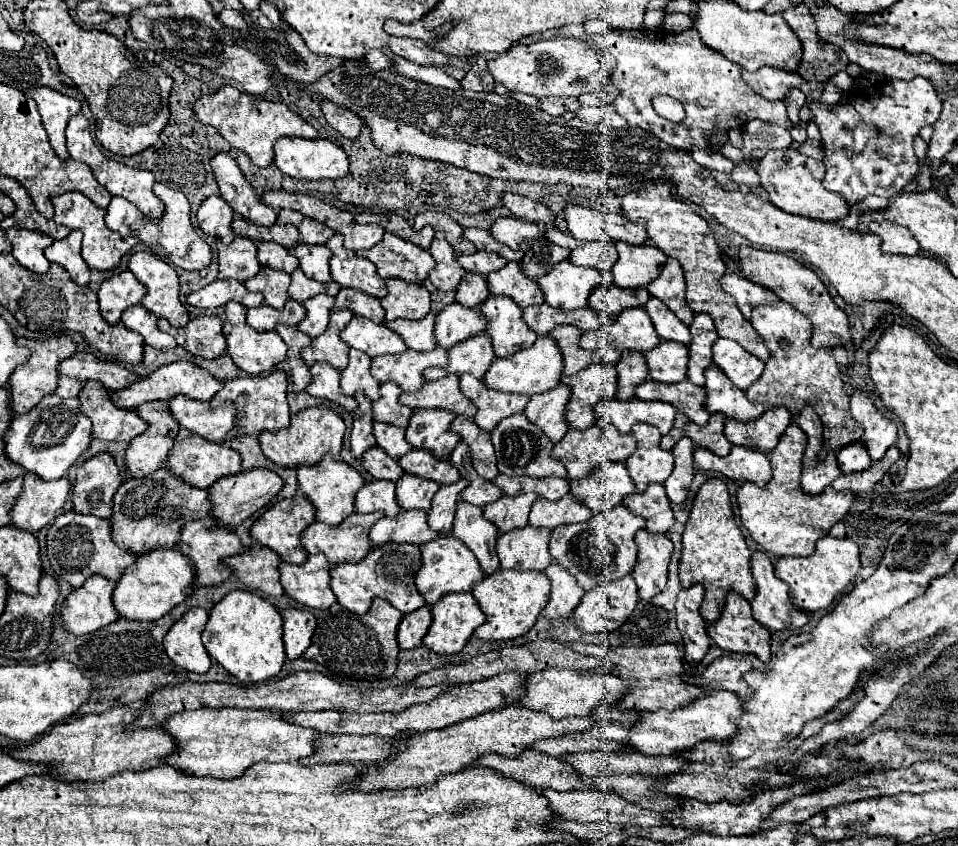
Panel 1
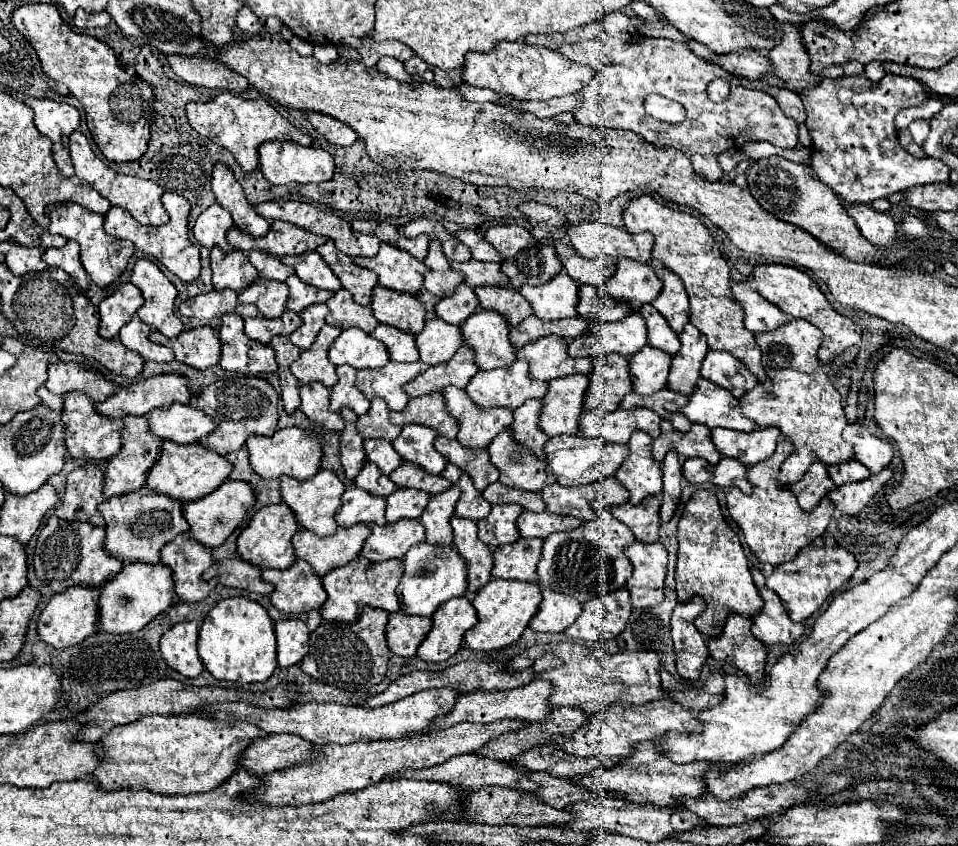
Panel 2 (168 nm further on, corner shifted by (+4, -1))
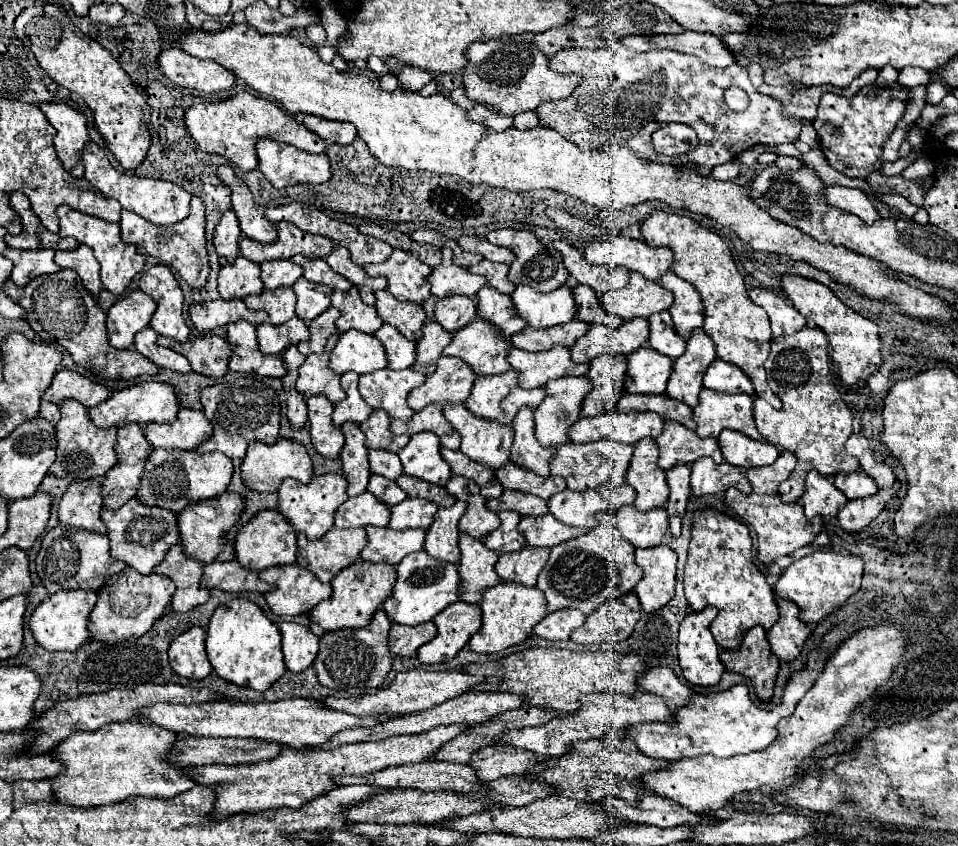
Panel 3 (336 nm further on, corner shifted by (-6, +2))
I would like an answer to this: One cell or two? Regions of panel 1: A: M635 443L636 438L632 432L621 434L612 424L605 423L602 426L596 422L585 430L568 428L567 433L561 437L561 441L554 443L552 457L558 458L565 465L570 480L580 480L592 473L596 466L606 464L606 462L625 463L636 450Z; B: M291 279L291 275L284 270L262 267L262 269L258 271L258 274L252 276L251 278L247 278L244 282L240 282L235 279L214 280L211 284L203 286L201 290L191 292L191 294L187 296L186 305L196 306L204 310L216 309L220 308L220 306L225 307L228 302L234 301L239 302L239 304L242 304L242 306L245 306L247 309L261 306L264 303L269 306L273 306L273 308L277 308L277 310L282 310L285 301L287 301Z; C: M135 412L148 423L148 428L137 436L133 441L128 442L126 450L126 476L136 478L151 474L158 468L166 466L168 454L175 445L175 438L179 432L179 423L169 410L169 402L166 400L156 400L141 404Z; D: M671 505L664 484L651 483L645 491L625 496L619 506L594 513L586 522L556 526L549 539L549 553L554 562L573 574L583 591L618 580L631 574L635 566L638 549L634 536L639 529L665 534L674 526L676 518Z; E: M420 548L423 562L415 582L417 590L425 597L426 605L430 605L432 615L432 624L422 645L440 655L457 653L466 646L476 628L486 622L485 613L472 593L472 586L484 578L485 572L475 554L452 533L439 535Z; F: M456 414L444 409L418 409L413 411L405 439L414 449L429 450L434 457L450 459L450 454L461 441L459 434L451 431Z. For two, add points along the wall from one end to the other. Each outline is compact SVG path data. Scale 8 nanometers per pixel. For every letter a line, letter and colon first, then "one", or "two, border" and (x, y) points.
A: one
B: two, border (244, 282), (248, 289), (258, 291), (262, 295), (264, 302)
C: one
D: two, border (622, 502), (645, 520), (646, 528)
E: two, border (471, 591), (450, 591), (430, 605)
F: one

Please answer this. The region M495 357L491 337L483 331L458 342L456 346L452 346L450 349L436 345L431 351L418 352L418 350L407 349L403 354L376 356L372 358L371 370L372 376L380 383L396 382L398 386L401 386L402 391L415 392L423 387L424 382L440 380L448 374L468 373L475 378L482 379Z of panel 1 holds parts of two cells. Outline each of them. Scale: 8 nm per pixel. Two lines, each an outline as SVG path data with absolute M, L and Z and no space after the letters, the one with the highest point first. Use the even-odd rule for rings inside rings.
M483 331L452 346L447 364L443 367L425 369L423 377L425 381L433 381L440 380L448 374L468 373L482 379L495 357L491 337Z
M436 345L431 351L410 350L403 354L383 354L372 358L372 376L380 383L396 382L402 391L415 392L423 387L424 370L443 367L449 360L450 349Z

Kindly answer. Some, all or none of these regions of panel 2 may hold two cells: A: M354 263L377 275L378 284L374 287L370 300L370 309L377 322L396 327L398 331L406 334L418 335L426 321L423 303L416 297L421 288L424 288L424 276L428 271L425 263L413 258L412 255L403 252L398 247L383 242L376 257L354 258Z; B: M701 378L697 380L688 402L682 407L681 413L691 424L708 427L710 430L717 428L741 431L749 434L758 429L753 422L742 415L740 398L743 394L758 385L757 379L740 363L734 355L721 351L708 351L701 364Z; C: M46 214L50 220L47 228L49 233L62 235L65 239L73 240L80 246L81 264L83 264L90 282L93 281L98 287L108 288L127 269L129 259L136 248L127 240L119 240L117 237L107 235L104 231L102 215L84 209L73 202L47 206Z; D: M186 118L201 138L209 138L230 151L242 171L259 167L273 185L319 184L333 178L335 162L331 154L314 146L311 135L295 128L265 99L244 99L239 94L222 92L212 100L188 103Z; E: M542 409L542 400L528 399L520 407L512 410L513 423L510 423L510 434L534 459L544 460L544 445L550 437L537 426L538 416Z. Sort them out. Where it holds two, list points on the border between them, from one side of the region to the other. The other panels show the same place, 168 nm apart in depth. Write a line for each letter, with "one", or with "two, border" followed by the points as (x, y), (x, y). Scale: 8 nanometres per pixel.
A: two, border (378, 283), (380, 286), (415, 296)
B: two, border (701, 378), (705, 377), (724, 387), (738, 399)
C: one
D: two, border (313, 146), (302, 146), (299, 143), (288, 140), (267, 140), (256, 149), (259, 166)
E: one

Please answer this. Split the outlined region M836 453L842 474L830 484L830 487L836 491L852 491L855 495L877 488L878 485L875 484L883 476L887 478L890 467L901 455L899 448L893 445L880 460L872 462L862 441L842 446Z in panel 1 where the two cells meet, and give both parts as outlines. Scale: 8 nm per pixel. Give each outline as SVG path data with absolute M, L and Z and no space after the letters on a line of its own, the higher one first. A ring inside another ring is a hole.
M862 441L842 446L836 453L839 468L845 474L866 470L872 464L869 451Z
M893 445L887 449L880 460L872 462L869 468L853 473L842 473L839 478L830 484L830 487L836 491L852 491L855 495L877 488L878 485L875 484L883 476L887 478L890 467L900 458L900 455L899 448Z

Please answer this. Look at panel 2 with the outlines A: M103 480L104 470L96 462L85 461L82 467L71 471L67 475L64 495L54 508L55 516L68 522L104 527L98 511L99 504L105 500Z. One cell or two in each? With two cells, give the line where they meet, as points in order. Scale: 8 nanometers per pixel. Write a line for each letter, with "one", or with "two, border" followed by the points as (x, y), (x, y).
A: one

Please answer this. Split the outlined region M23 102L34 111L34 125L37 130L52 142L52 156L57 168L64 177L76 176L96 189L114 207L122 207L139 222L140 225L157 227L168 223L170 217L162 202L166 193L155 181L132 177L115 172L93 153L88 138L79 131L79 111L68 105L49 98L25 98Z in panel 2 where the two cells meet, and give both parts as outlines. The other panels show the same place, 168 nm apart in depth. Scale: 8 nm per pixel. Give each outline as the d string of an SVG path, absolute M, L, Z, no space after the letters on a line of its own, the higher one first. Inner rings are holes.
M25 98L23 102L34 111L34 125L52 142L52 156L64 177L74 176L70 158L69 136L79 130L79 111L49 98Z
M74 131L69 136L70 158L73 162L74 176L86 181L93 189L96 189L114 207L122 207L139 222L140 225L157 227L168 223L170 217L162 202L162 196L166 193L155 181L147 181L140 177L132 177L115 172L111 167L93 153L88 138L81 131Z

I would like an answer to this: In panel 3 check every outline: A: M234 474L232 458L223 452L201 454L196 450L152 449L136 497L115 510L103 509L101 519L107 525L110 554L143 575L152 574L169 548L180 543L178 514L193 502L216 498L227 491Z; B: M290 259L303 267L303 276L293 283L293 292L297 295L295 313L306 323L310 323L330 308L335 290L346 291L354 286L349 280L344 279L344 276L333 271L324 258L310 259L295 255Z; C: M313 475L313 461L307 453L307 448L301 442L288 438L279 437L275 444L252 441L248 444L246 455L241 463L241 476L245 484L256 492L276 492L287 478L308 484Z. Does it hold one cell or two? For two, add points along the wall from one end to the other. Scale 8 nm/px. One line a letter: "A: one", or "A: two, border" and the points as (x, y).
A: two, border (136, 497), (148, 505), (170, 508), (177, 515)
B: two, border (302, 276), (312, 282), (325, 283), (334, 290)
C: one

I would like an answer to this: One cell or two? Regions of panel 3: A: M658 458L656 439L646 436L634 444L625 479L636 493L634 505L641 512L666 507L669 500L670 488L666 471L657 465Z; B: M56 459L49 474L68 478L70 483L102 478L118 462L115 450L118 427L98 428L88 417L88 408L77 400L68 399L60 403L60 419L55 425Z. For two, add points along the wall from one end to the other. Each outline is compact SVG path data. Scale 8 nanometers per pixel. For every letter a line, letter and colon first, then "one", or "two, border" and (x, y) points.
A: one
B: one

